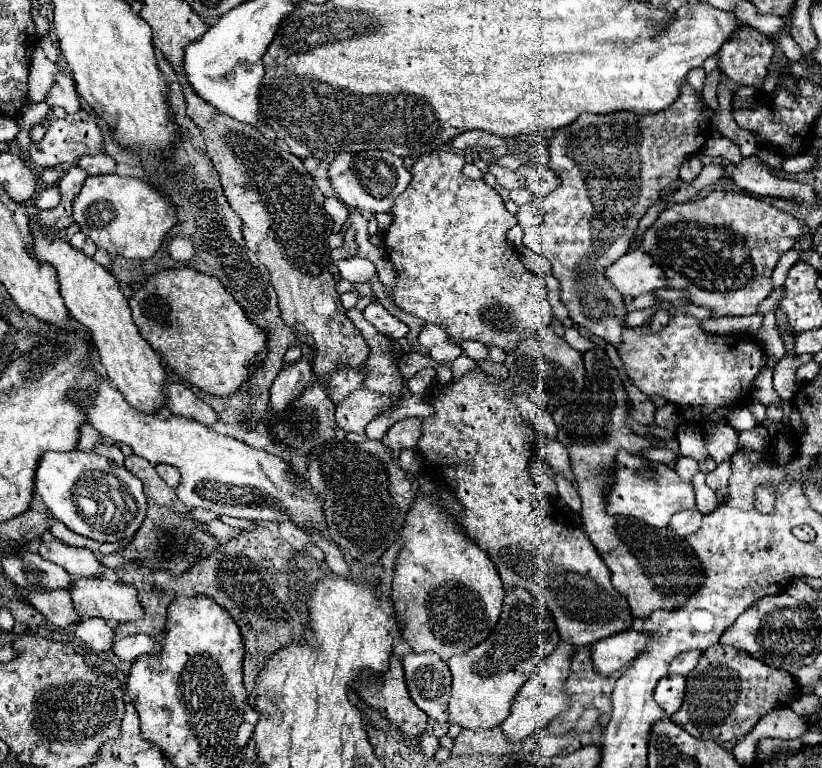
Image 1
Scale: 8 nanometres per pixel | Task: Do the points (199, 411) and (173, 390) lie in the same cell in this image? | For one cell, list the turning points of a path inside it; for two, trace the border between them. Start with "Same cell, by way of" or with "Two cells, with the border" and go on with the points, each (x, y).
Same cell, by way of (178, 401)

